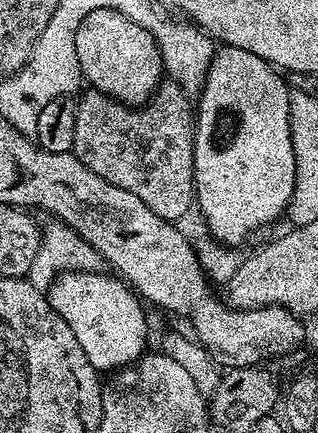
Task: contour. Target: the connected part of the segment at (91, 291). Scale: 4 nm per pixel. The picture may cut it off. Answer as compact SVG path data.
M64 272L47 288L47 298L51 309L71 325L75 341L79 341L83 353L87 353L87 361L91 361L93 368L99 373L116 373L146 354L145 338L149 335L149 323L145 320L146 308L133 288L120 278L105 274Z

